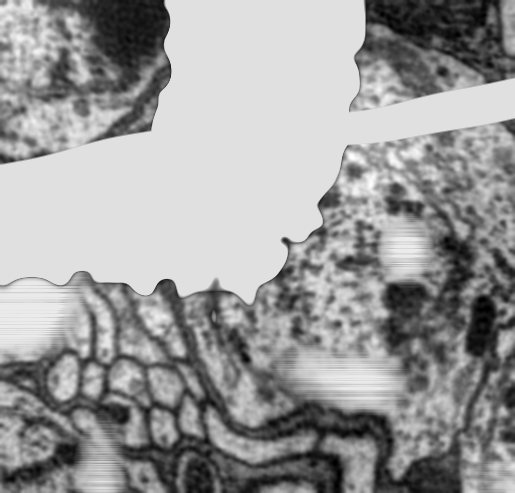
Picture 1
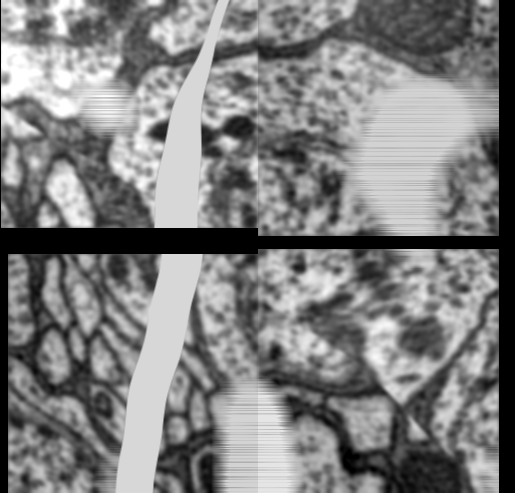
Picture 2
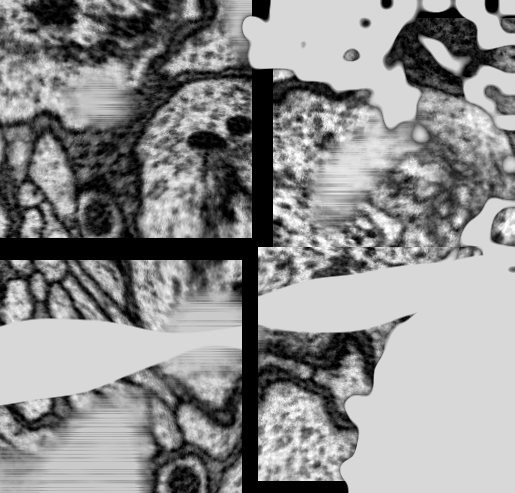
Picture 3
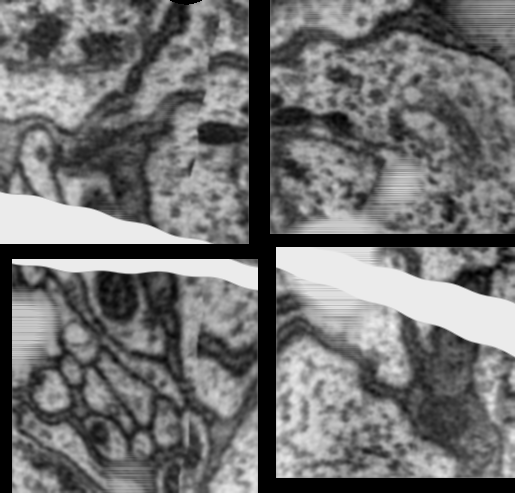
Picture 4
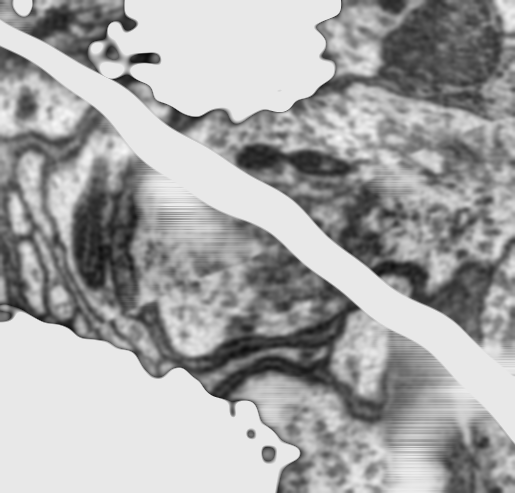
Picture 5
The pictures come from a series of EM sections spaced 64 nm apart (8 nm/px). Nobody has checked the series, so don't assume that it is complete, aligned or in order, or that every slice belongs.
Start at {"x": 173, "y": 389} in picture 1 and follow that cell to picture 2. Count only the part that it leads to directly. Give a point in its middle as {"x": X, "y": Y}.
{"x": 177, "y": 386}

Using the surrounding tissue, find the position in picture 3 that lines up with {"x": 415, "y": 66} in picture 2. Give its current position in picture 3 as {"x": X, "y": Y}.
{"x": 445, "y": 85}

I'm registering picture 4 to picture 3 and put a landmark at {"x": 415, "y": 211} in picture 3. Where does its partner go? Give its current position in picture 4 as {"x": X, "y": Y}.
{"x": 427, "y": 153}

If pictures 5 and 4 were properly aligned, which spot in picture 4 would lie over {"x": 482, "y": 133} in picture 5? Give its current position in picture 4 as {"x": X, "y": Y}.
{"x": 476, "y": 106}

